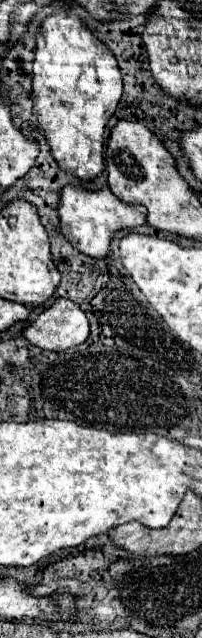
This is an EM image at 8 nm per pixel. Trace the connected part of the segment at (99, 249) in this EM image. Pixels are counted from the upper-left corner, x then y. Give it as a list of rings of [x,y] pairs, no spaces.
[[[64,186],[58,212],[60,212],[60,228],[62,228],[64,238],[76,250],[96,260],[104,260],[110,256],[110,240],[114,238],[118,230],[146,224],[146,208],[116,200],[116,196],[108,188],[100,192],[88,192],[76,186]]]

